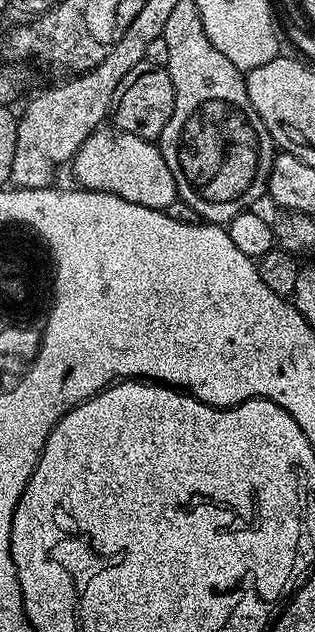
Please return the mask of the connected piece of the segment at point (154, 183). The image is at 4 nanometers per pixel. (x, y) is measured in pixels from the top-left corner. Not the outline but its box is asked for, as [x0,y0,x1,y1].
[70,129,177,211]

